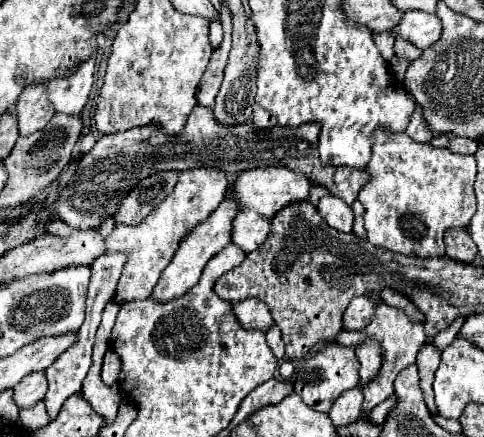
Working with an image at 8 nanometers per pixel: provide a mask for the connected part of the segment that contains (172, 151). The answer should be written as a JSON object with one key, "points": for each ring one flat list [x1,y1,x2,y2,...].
{"points":[[198,105,186,123,184,135,176,139,166,139,168,135,160,135,158,127,136,127,116,133,114,137,98,139,96,147,92,147,92,151,80,159,74,175,64,185,60,185,58,197,52,201,50,209,74,229,98,227,106,217,116,213,116,207,124,195,128,195,128,191,140,179,158,171,184,171,202,165,222,169,230,177,256,167,290,167,292,171,306,173,332,195,352,205,358,199,360,189,370,181,370,173,364,169,322,165,316,147,318,133,318,123,306,123,300,127,276,125,266,131,254,129,250,123,240,127,220,127,216,119,212,119,210,107]]}

